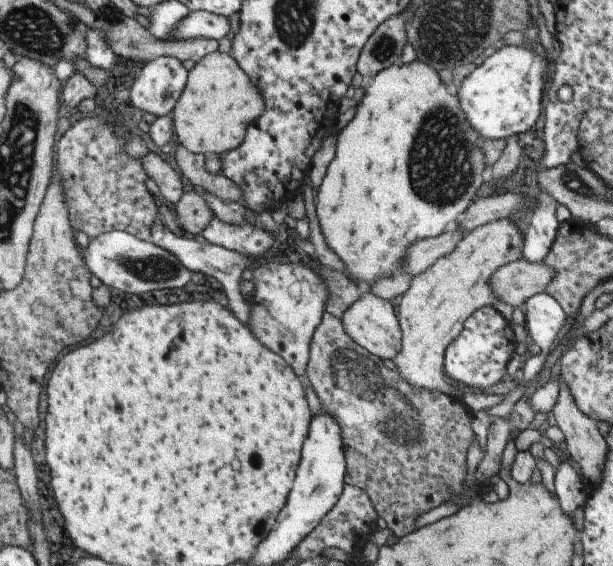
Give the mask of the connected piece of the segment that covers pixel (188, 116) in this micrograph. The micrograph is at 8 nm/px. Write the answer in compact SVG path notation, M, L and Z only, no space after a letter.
M215 51L187 71L185 86L170 110L174 143L183 145L193 154L221 155L243 142L245 128L257 120L263 110L265 102L247 74L229 53Z

